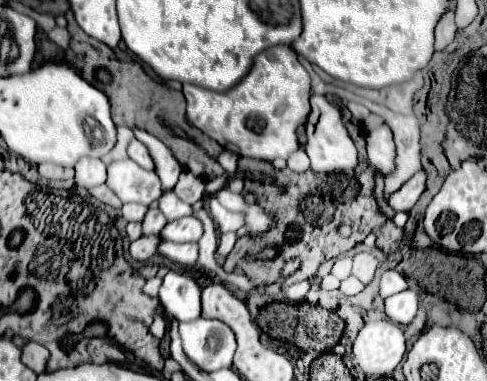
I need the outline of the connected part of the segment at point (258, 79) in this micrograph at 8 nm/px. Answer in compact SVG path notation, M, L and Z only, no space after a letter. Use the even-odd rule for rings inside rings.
M271 46L253 58L249 74L227 92L183 84L187 120L237 156L257 160L287 158L299 148L297 126L309 114L309 74L291 46Z

